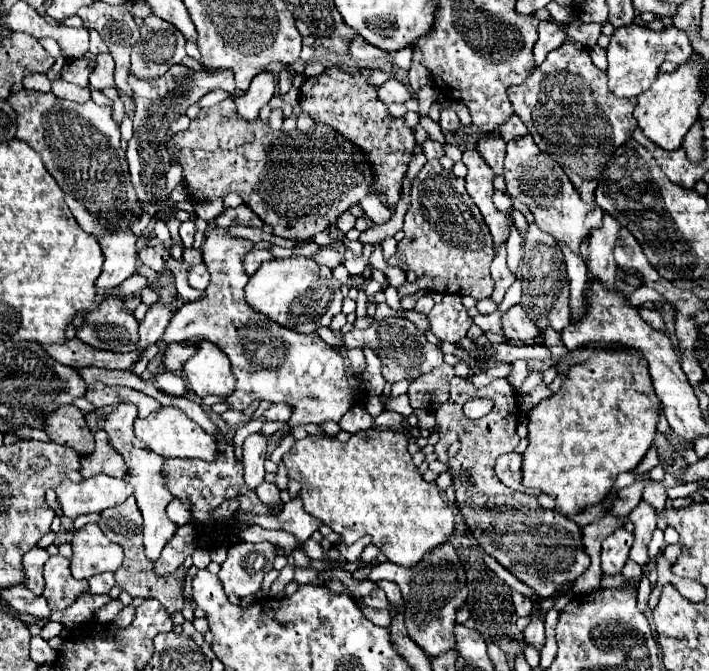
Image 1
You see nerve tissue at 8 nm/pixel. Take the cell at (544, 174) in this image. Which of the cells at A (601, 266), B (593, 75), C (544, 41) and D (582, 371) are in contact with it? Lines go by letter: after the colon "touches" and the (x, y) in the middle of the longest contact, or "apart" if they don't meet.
A: touches (597, 226)
B: touches (555, 162)
C: apart
D: apart

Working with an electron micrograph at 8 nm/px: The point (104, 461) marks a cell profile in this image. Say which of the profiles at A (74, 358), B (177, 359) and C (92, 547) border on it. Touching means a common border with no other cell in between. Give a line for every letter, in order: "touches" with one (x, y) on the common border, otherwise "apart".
A: apart
B: apart
C: apart

